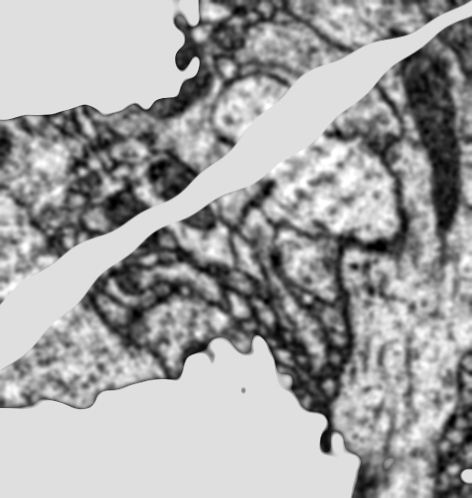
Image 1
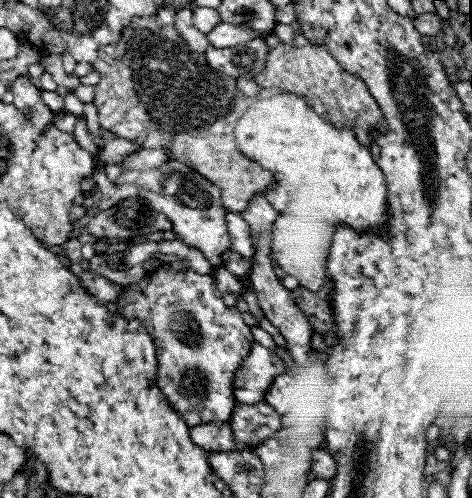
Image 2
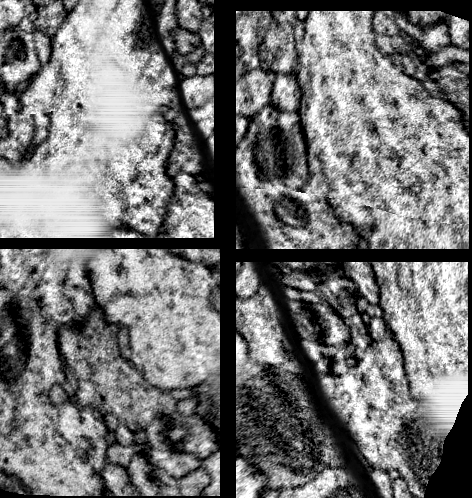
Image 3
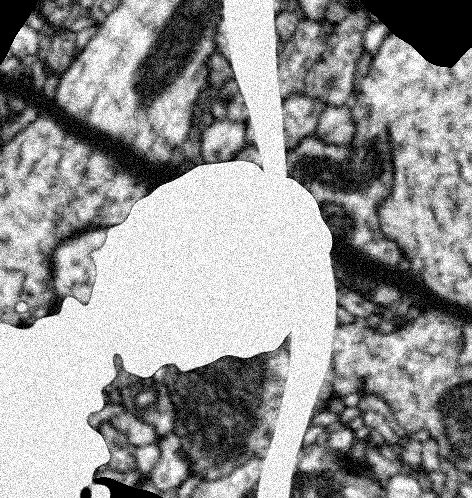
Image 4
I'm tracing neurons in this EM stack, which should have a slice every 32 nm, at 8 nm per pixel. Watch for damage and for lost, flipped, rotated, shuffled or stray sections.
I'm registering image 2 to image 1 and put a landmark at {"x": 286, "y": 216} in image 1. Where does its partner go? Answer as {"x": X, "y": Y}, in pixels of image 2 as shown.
{"x": 288, "y": 202}

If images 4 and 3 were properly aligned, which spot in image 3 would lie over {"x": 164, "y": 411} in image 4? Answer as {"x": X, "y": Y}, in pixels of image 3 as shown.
{"x": 204, "y": 437}

